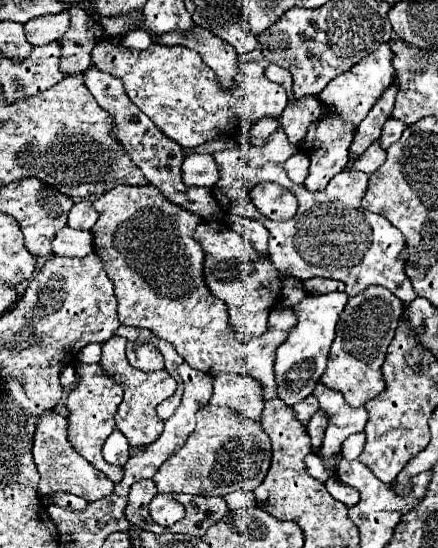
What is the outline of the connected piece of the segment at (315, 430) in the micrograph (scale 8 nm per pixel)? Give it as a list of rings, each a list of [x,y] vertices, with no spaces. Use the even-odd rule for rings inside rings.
[[[320,411],[310,419],[310,423],[306,425],[306,431],[312,439],[312,451],[318,453],[318,447],[322,447],[322,435],[326,431],[326,415],[322,415]]]

